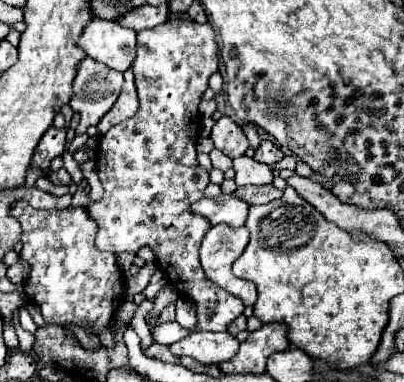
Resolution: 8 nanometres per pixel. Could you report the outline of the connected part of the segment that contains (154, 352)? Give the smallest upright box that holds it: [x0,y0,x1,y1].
[144,344,178,362]

